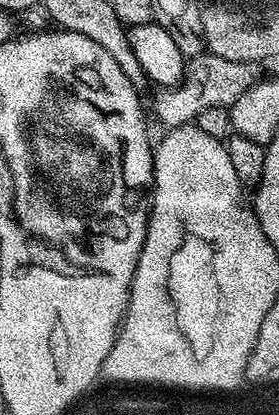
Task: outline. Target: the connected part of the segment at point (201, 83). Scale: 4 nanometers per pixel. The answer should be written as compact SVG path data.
M207 52L189 57L183 80L177 86L166 86L155 91L157 94L152 98L152 110L164 128L195 123L196 118L206 108L213 108L215 105L231 108L234 100L238 100L238 96L242 96L246 88L258 81L256 70L257 67L253 63L222 60L222 56Z

